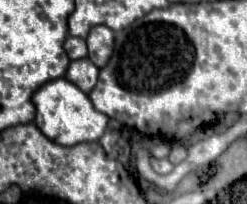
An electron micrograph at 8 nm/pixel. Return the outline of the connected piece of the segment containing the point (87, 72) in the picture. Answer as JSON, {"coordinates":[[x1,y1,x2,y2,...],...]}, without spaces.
{"coordinates":[[81,58,69,64,65,78,87,94,97,82,97,74,99,74,99,68,89,58]]}

